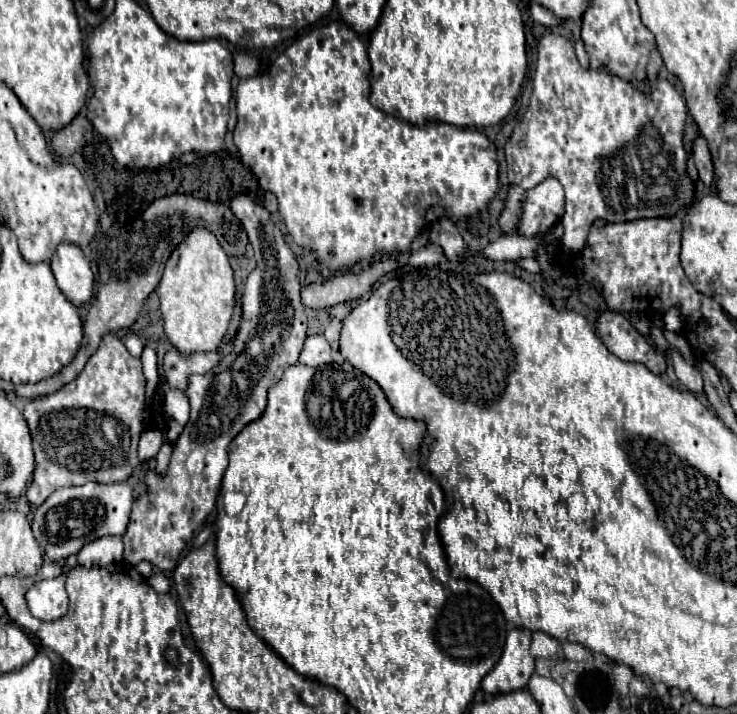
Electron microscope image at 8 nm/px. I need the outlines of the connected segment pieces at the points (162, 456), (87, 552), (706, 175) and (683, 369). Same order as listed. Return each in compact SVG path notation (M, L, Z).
M163 442L161 450L157 454L157 468L155 468L159 474L165 474L167 464L169 464L169 458L171 458L171 444L169 442Z
M103 536L81 548L77 554L77 564L85 568L107 566L123 558L123 538L121 536Z
M697 136L691 142L691 148L693 148L693 160L695 160L701 182L705 186L713 186L715 172L713 172L713 160L711 160L711 154L709 154L709 148L707 148L707 140L703 136Z
M671 348L671 360L673 360L675 374L677 374L679 382L681 382L687 390L691 390L693 394L703 396L703 394L705 394L705 390L703 390L703 378L701 378L701 374L695 370L695 366L687 364L675 348Z

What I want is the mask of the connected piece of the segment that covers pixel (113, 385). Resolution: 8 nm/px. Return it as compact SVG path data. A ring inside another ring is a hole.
M105 334L97 352L89 358L83 372L61 390L37 396L27 402L23 416L29 424L33 436L33 452L35 452L35 472L25 490L25 498L33 506L41 506L51 492L63 486L79 486L87 482L115 484L123 482L131 476L133 468L139 464L137 458L137 442L143 430L155 426L155 418L149 412L145 402L145 376L141 370L139 358L133 358L123 342L115 334Z

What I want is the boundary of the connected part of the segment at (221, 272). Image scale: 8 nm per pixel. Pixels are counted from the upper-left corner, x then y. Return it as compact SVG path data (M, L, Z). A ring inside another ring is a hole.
M195 228L171 252L159 282L161 314L169 342L183 354L211 352L223 342L235 306L235 276L225 250L207 228Z

